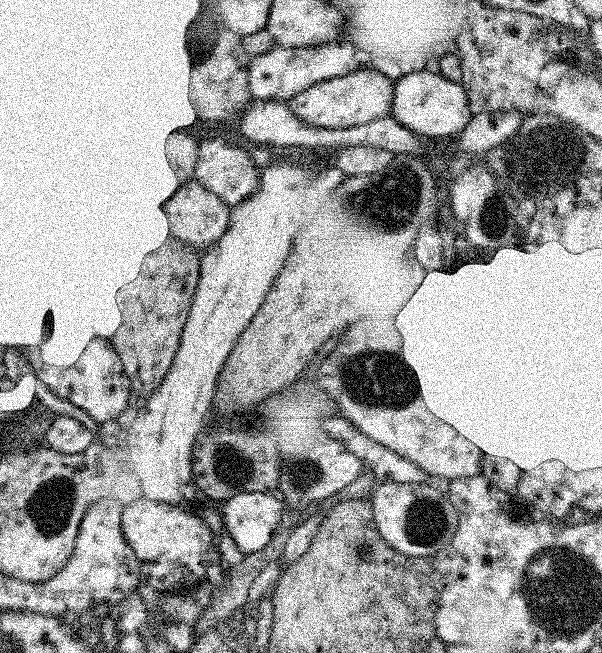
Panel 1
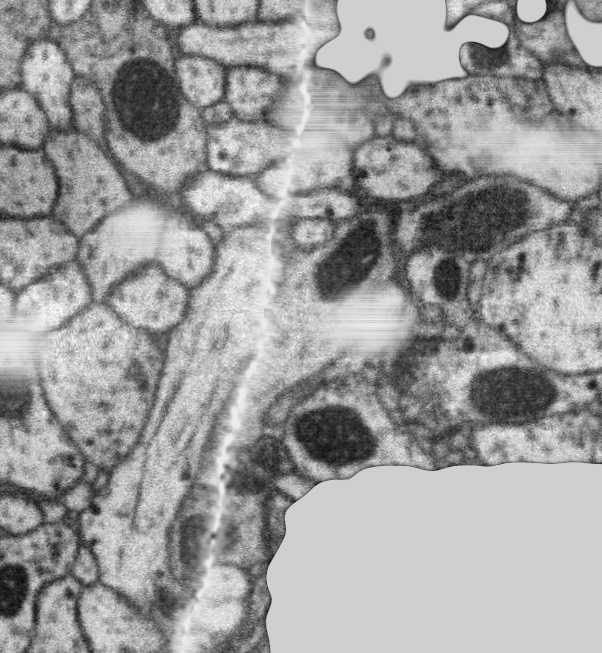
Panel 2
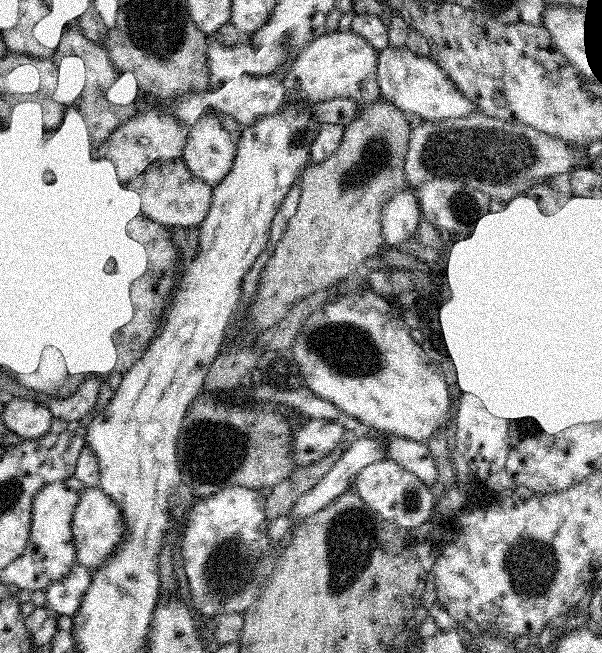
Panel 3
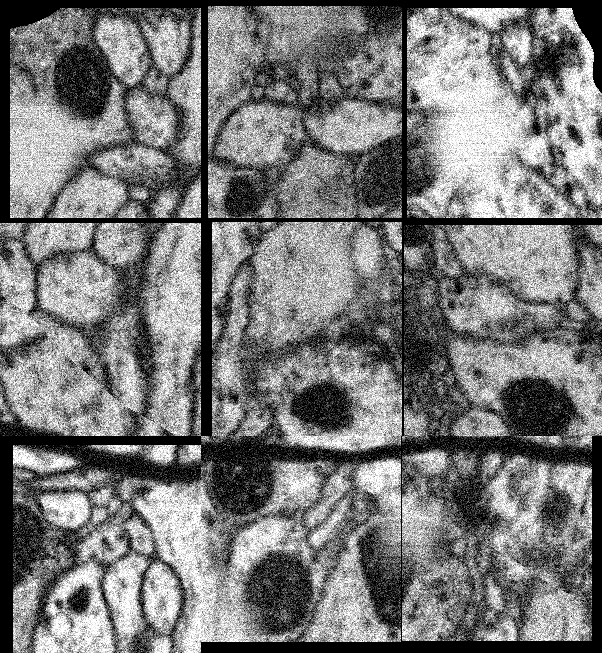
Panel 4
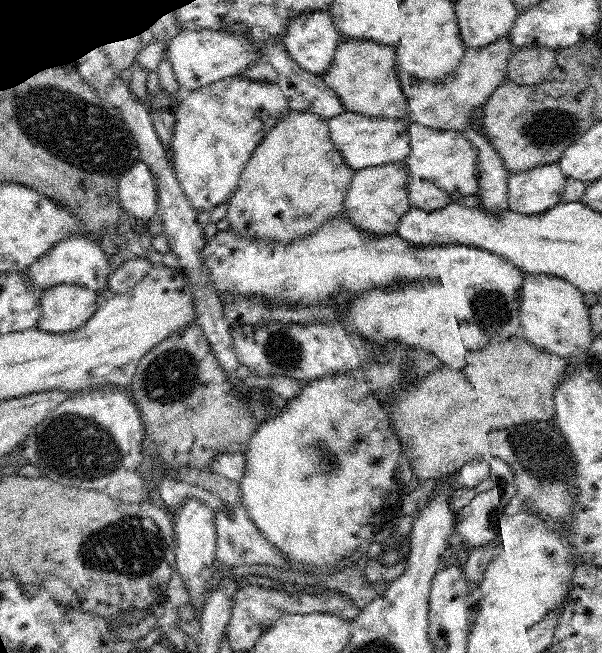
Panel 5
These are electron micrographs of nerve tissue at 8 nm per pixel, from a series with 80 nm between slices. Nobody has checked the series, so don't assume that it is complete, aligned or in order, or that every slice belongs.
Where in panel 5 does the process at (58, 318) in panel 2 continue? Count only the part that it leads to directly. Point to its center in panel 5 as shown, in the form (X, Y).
(361, 142)

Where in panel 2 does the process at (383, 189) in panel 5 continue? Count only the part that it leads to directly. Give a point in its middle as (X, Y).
(150, 300)

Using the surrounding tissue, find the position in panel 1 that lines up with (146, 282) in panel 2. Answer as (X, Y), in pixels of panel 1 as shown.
(185, 197)

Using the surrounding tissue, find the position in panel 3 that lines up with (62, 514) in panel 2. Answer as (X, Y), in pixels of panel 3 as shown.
(72, 420)

